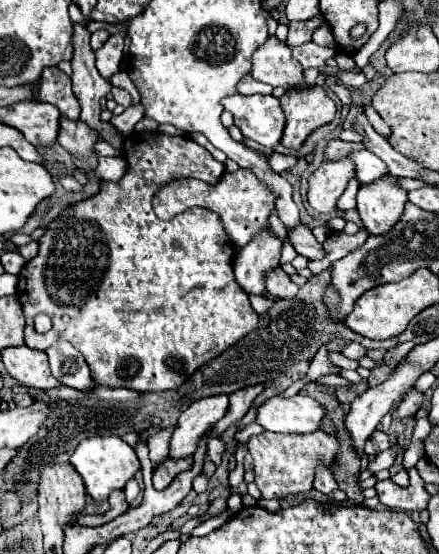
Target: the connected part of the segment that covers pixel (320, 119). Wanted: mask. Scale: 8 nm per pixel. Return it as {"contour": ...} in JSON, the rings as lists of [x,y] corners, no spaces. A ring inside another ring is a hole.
{"contour":[[[319,85],[287,89],[279,101],[287,121],[281,145],[291,149],[299,149],[311,131],[331,123],[337,111],[335,101]]]}

